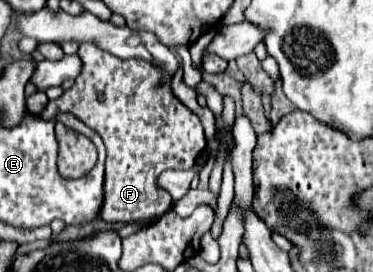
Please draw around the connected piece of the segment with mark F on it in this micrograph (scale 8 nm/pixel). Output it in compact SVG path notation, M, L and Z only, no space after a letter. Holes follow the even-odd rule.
M82 43L77 51L82 61L82 72L76 78L76 84L64 92L58 100L48 102L48 106L38 114L42 120L52 120L60 112L70 112L78 120L82 120L88 128L96 130L106 144L106 176L104 176L104 202L98 218L104 222L146 222L152 216L164 214L172 196L158 186L158 176L164 170L190 170L198 156L202 156L206 148L204 128L198 116L186 108L172 92L172 74L160 70L158 66L132 58L122 60L106 50L100 50L95 43ZM98 94L104 94L104 102L98 100Z

